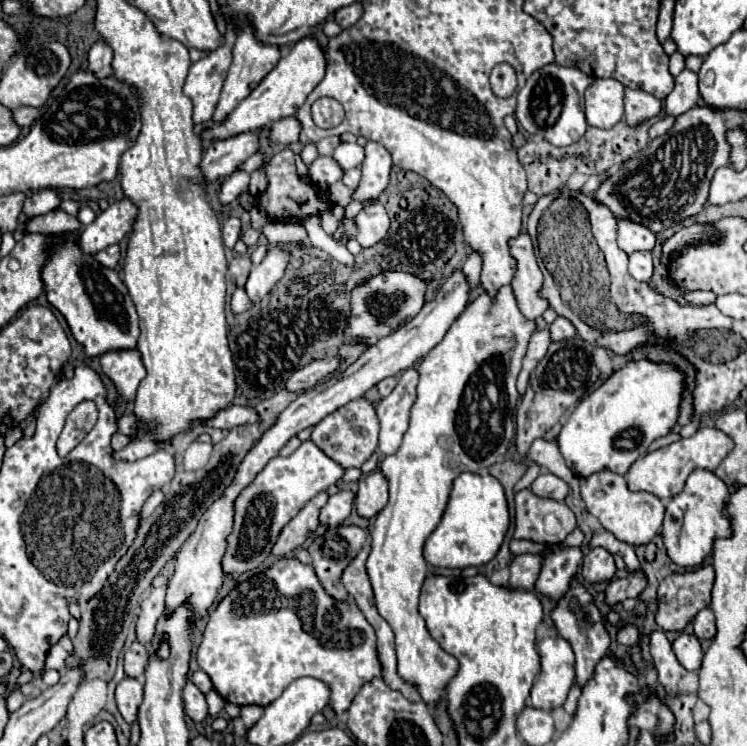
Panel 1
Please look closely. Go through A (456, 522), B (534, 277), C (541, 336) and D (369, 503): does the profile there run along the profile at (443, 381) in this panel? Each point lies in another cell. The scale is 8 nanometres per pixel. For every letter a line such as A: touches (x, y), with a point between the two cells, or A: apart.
A: touches (443, 512)
B: touches (517, 305)
C: touches (521, 364)
D: touches (388, 492)

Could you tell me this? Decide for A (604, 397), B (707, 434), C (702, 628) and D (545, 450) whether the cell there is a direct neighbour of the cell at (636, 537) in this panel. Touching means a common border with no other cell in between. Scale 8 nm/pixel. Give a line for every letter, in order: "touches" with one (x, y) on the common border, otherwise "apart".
A: touches (602, 471)
B: touches (642, 491)
C: apart
D: touches (580, 489)

